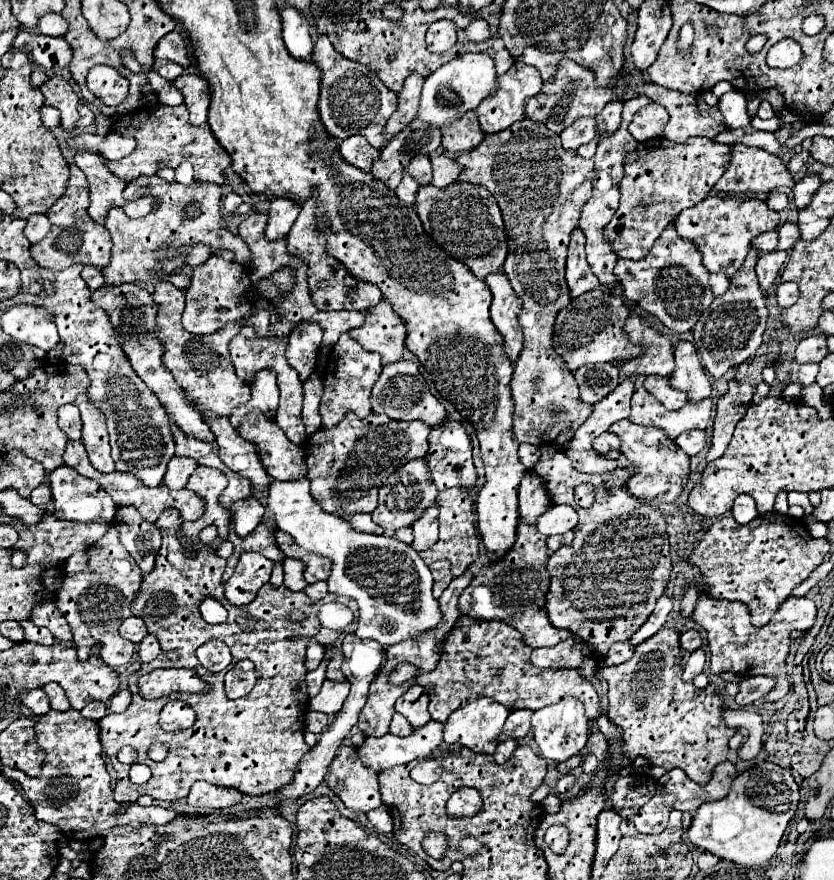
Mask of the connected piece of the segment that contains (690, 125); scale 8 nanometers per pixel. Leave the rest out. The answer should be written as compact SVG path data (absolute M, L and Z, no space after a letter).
M639 81L633 85L633 91L637 95L647 95L651 101L655 103L661 103L671 119L663 131L663 137L673 141L673 143L685 143L689 137L707 137L707 139L715 139L721 131L725 131L725 121L723 121L723 115L719 111L719 107L709 107L705 101L703 101L703 95L701 93L679 93L679 91L671 91L667 87L661 87L661 85L655 85L655 83L649 83L649 81Z

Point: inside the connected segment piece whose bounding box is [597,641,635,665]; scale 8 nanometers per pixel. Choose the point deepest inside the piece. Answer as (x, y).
(619, 652)

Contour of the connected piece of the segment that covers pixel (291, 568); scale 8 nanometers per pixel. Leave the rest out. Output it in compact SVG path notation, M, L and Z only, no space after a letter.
M285 559L283 561L283 569L285 569L285 581L283 585L291 591L303 591L305 589L305 579L303 579L303 563L301 561L293 561L293 559Z

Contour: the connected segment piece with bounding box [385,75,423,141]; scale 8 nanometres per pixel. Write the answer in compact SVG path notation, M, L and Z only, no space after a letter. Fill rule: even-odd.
M411 75L411 77L405 79L405 85L399 93L399 105L397 105L395 113L389 117L389 123L387 123L387 131L385 131L387 141L391 141L401 129L405 129L411 123L411 119L415 117L417 107L419 107L421 85L423 85L421 75Z

